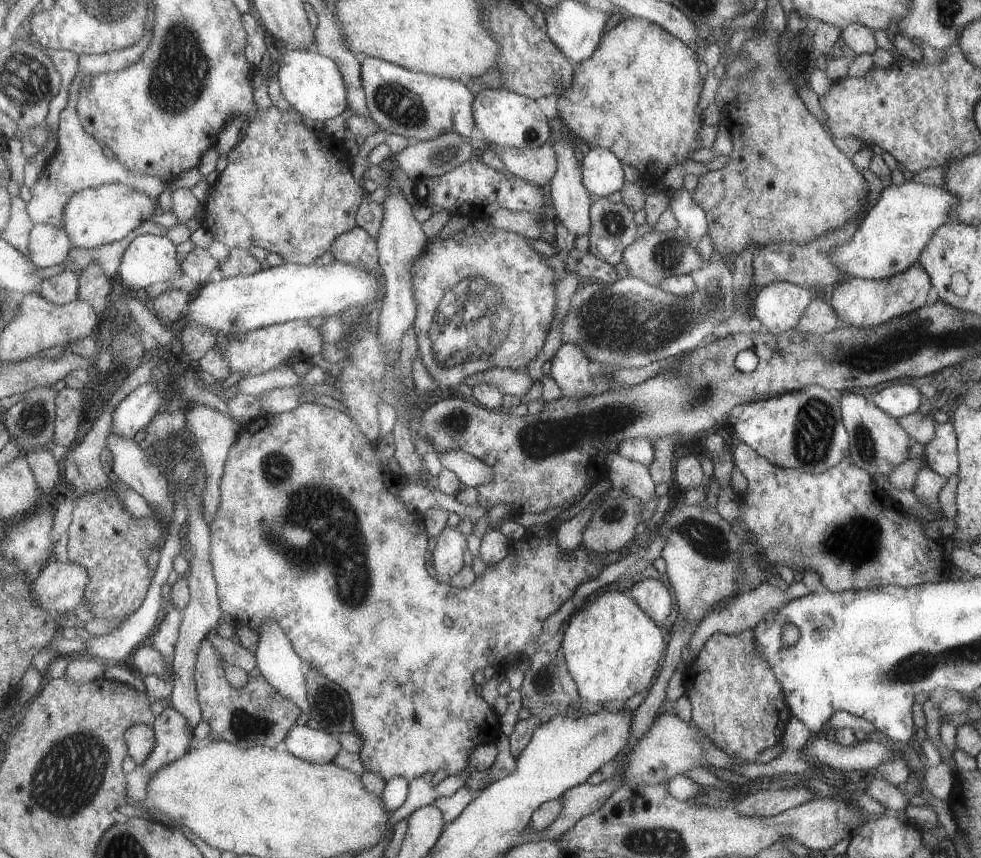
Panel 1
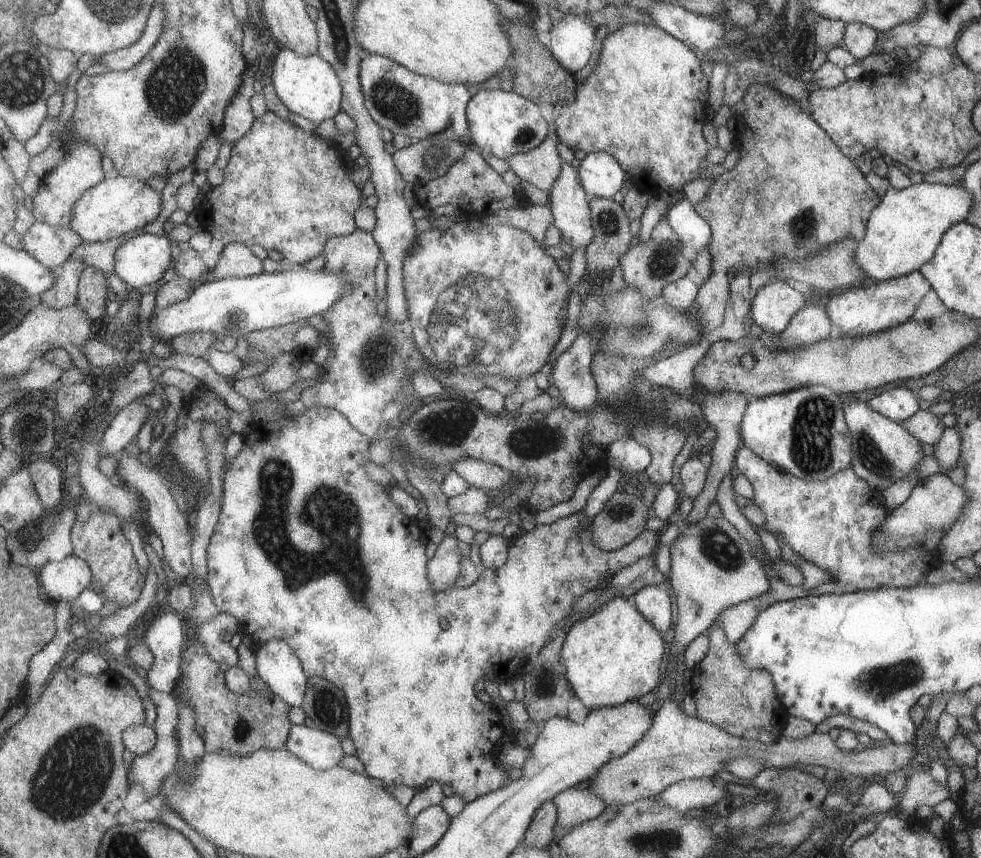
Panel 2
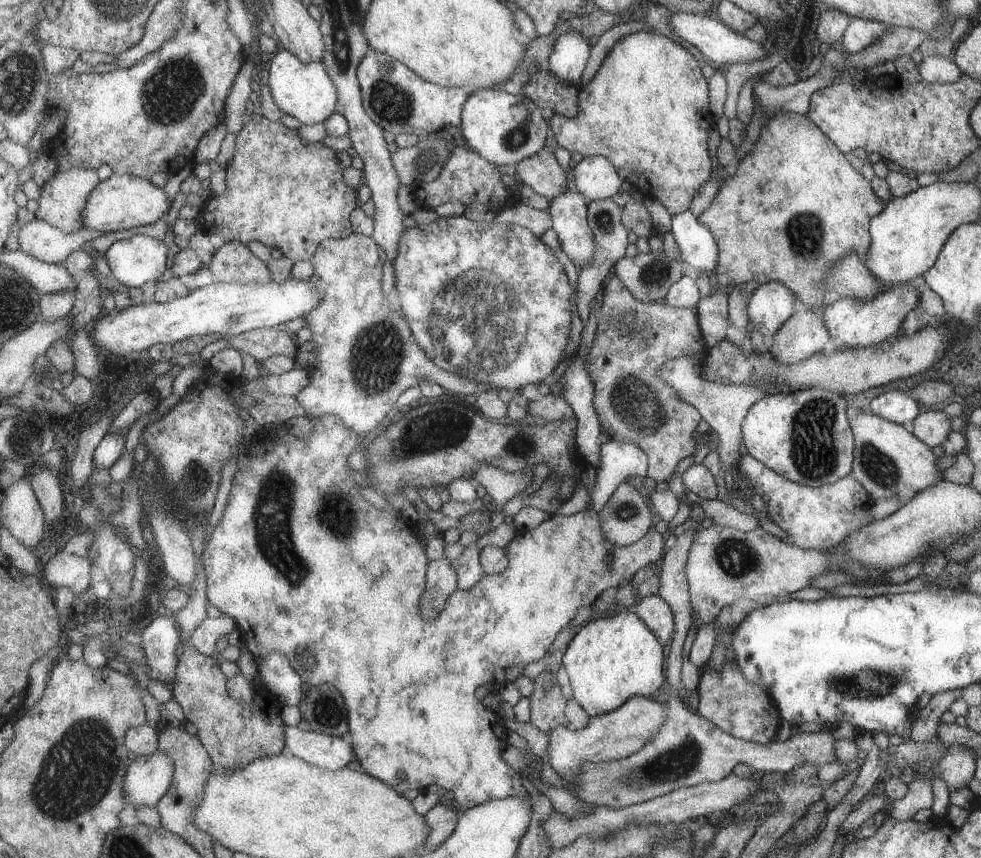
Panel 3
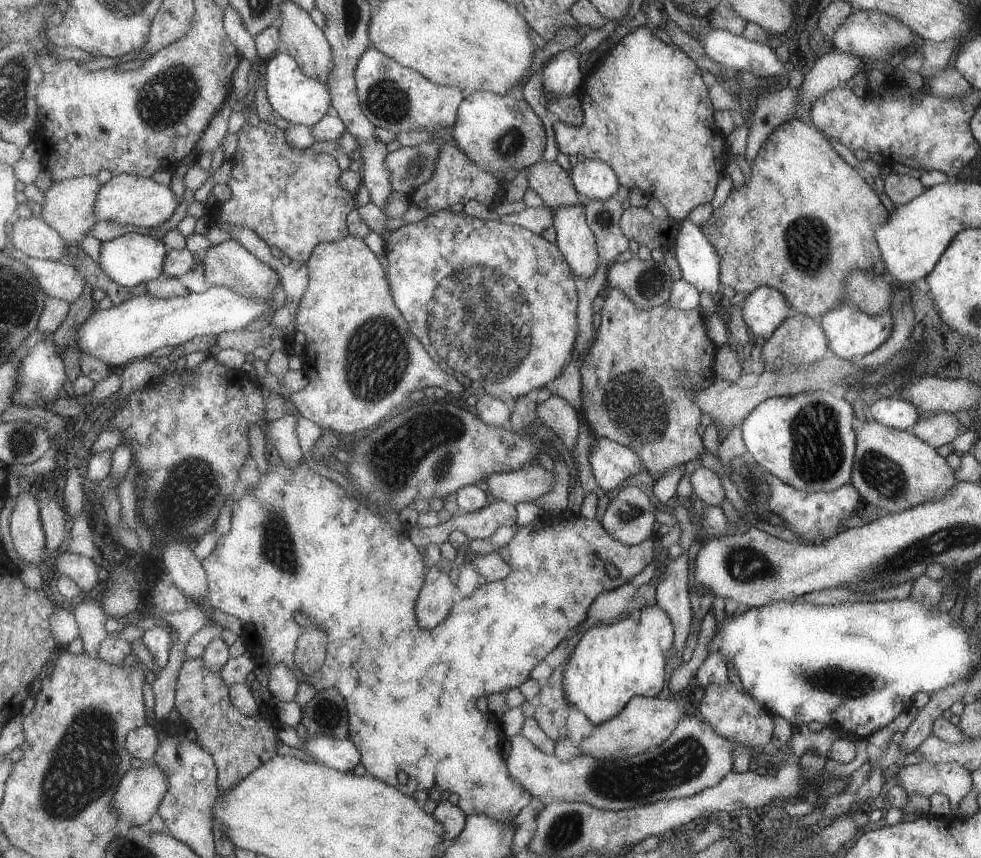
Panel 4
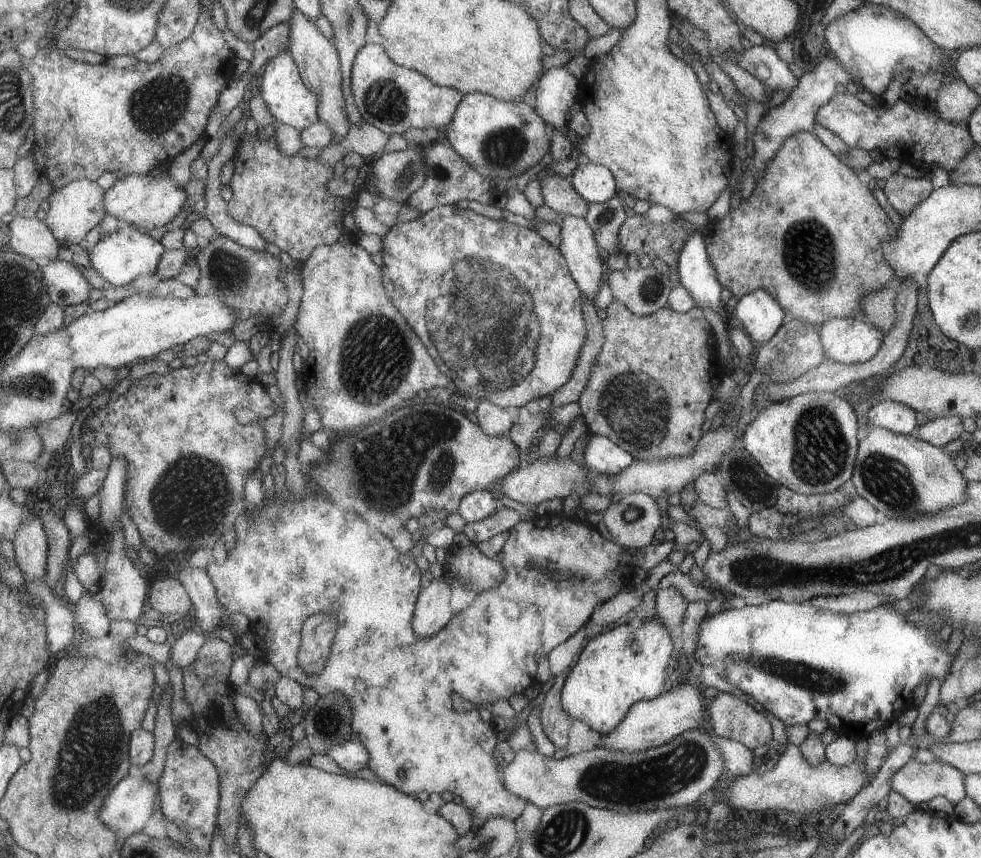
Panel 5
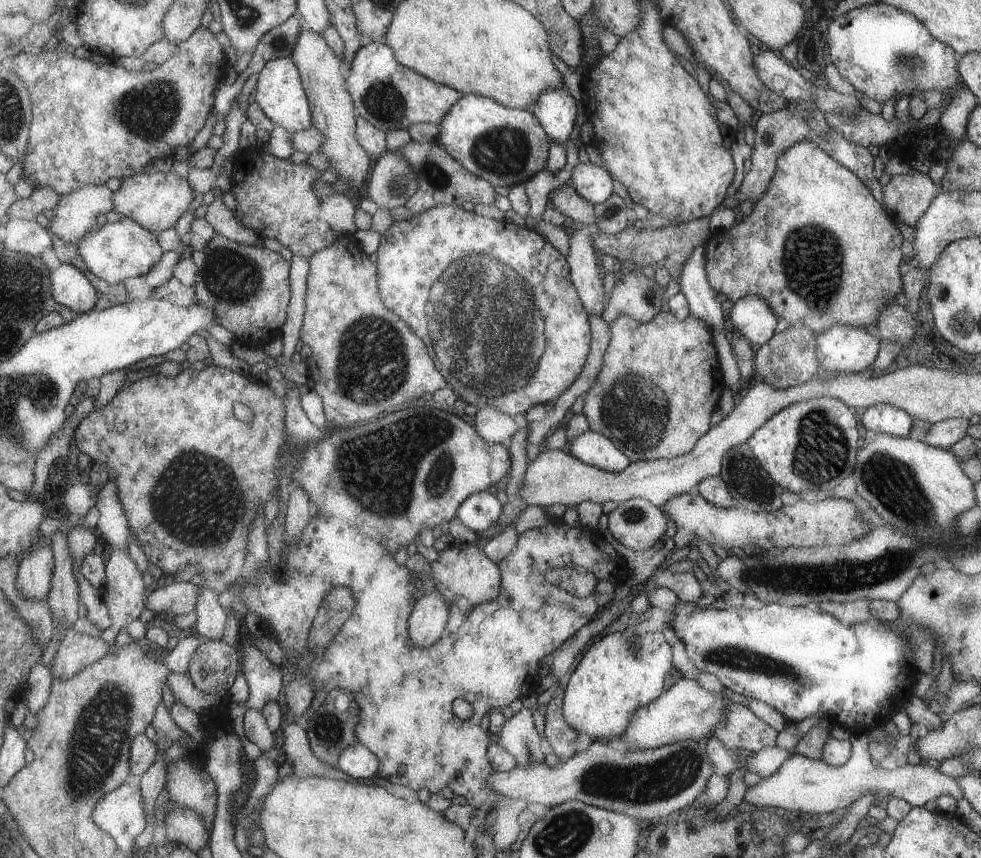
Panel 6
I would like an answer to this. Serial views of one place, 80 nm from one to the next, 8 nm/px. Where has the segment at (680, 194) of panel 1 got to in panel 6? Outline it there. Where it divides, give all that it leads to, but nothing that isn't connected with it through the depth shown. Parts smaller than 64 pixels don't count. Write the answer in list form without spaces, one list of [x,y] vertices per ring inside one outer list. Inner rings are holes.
[[[696,246],[681,269],[680,293],[684,294],[691,315],[711,330],[723,334],[723,314],[716,292],[707,282],[704,269],[704,247]]]

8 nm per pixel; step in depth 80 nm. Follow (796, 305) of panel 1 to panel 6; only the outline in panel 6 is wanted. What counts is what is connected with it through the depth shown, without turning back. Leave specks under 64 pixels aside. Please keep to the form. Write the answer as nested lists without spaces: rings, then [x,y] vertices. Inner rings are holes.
[[[755,295],[742,296],[729,310],[729,320],[733,326],[755,346],[765,344],[774,335],[773,329],[777,319],[773,308]]]

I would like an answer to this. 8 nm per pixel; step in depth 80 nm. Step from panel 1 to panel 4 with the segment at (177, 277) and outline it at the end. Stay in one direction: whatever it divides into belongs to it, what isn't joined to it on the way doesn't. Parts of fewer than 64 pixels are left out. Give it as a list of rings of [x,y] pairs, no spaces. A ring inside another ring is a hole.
[[[128,233],[102,244],[100,267],[115,283],[131,288],[160,279],[167,256],[167,246],[161,239],[150,235]]]

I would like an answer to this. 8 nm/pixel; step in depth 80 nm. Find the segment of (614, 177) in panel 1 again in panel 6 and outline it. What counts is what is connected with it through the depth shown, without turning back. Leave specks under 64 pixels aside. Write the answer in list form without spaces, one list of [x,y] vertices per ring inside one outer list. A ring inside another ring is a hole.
[[[591,163],[572,168],[569,184],[592,205],[604,203],[613,193],[609,172]]]

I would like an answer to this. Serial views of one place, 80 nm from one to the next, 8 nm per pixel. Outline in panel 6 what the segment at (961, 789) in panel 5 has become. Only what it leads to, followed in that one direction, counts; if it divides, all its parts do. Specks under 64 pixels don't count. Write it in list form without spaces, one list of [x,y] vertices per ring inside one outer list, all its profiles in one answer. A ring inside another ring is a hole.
[[[867,730],[850,734],[849,758],[838,767],[825,764],[815,758],[791,754],[791,757],[784,761],[771,776],[763,777],[755,786],[746,788],[742,800],[756,807],[773,806],[784,810],[817,814],[828,813],[837,808],[847,808],[858,797],[866,794],[878,797],[879,802],[885,801],[888,797],[897,797],[908,802],[912,807],[922,807],[925,802],[941,795],[952,796],[956,802],[962,797],[957,779],[942,774],[933,763],[919,762],[916,765],[906,763],[891,770],[883,769],[879,764],[871,764],[868,734]]]

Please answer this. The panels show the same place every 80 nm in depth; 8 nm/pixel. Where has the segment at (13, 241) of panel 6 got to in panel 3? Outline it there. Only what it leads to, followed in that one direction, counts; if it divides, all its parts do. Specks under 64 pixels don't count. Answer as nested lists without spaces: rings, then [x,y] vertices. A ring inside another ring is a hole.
[[[35,219],[20,228],[18,244],[22,252],[49,264],[63,264],[75,251],[83,249],[86,242],[99,238],[101,232],[82,227],[67,234],[49,222]]]

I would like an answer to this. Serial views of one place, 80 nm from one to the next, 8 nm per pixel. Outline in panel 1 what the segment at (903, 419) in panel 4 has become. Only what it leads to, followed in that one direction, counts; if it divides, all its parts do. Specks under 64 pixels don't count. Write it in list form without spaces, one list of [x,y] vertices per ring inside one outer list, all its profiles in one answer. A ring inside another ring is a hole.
[[[893,384],[871,396],[872,404],[883,410],[888,416],[899,419],[915,413],[921,405],[920,390],[909,384]]]

